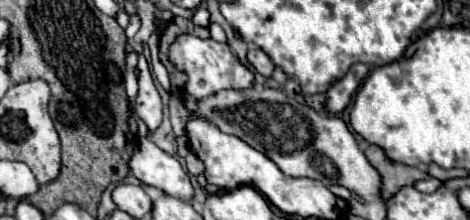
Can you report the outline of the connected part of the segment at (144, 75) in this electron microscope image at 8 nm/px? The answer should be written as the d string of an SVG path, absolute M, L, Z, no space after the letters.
M135 46L135 50L139 52L139 94L135 100L135 112L149 130L155 130L161 124L161 98L153 84L149 64L141 54L141 46Z

